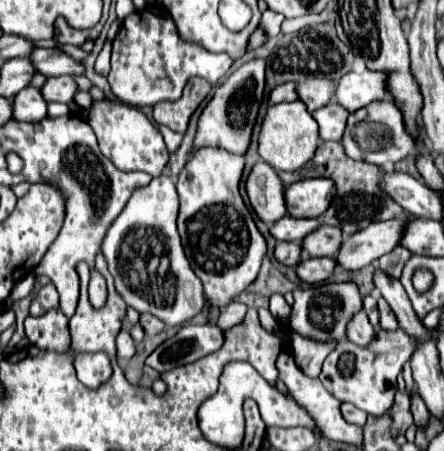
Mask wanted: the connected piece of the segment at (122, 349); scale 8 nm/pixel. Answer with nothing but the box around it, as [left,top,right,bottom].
[115,328,135,362]

